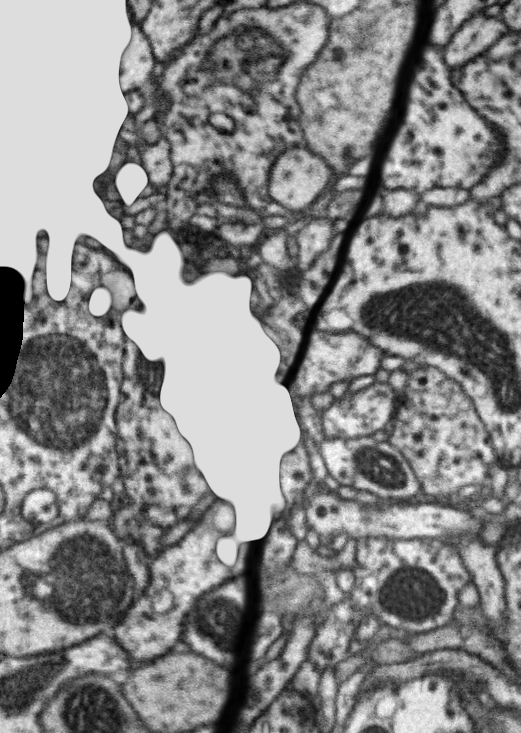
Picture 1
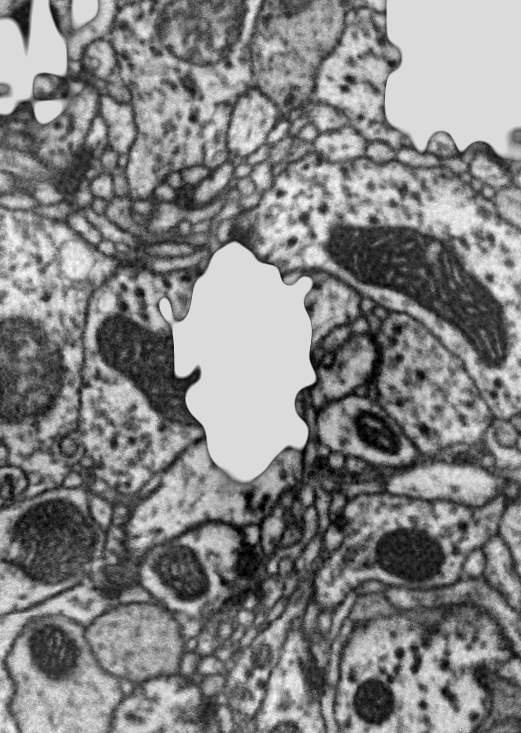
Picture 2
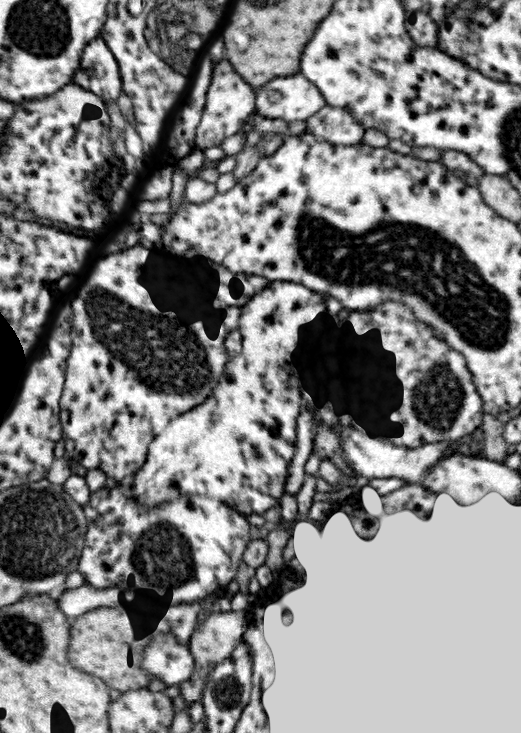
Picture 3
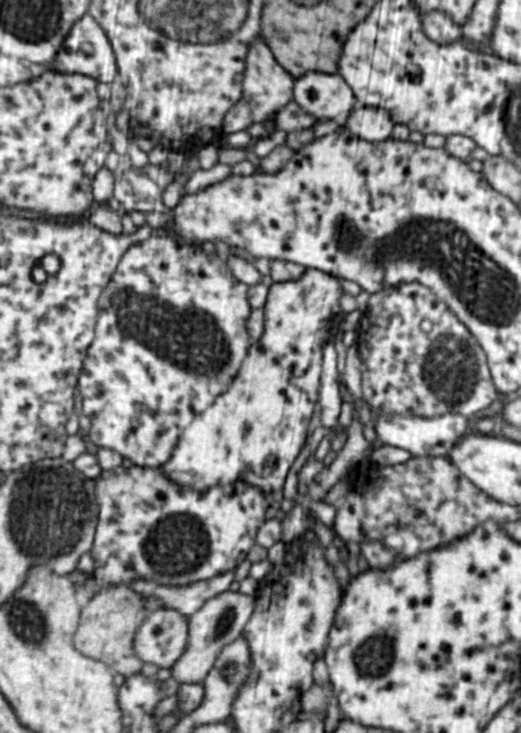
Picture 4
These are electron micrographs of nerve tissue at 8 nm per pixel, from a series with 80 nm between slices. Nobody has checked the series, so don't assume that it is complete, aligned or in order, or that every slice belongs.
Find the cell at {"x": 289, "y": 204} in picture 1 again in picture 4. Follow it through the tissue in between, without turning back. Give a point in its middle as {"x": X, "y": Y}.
{"x": 270, "y": 86}

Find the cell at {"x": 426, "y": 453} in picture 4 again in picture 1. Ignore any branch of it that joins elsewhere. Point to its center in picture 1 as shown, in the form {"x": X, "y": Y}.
{"x": 361, "y": 463}

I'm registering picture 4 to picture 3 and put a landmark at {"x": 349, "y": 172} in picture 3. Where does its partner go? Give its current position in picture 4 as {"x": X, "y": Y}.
{"x": 377, "y": 170}

